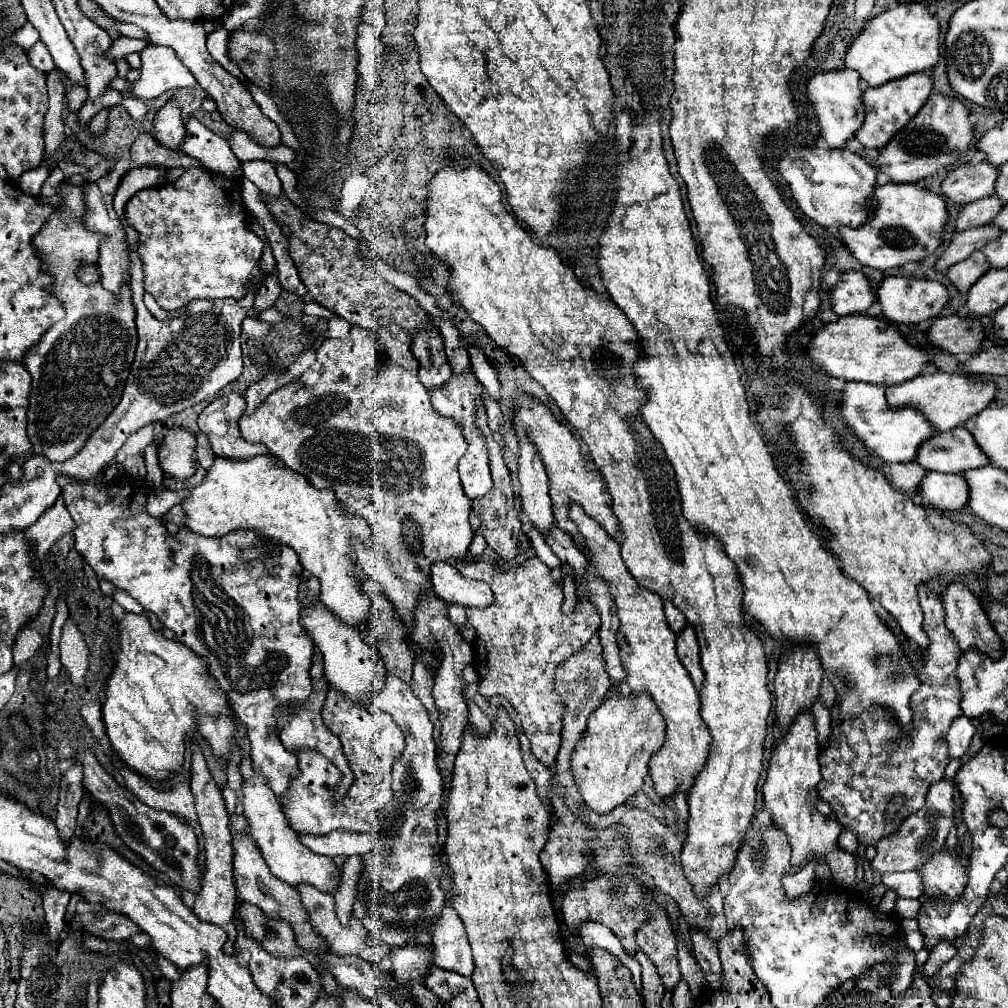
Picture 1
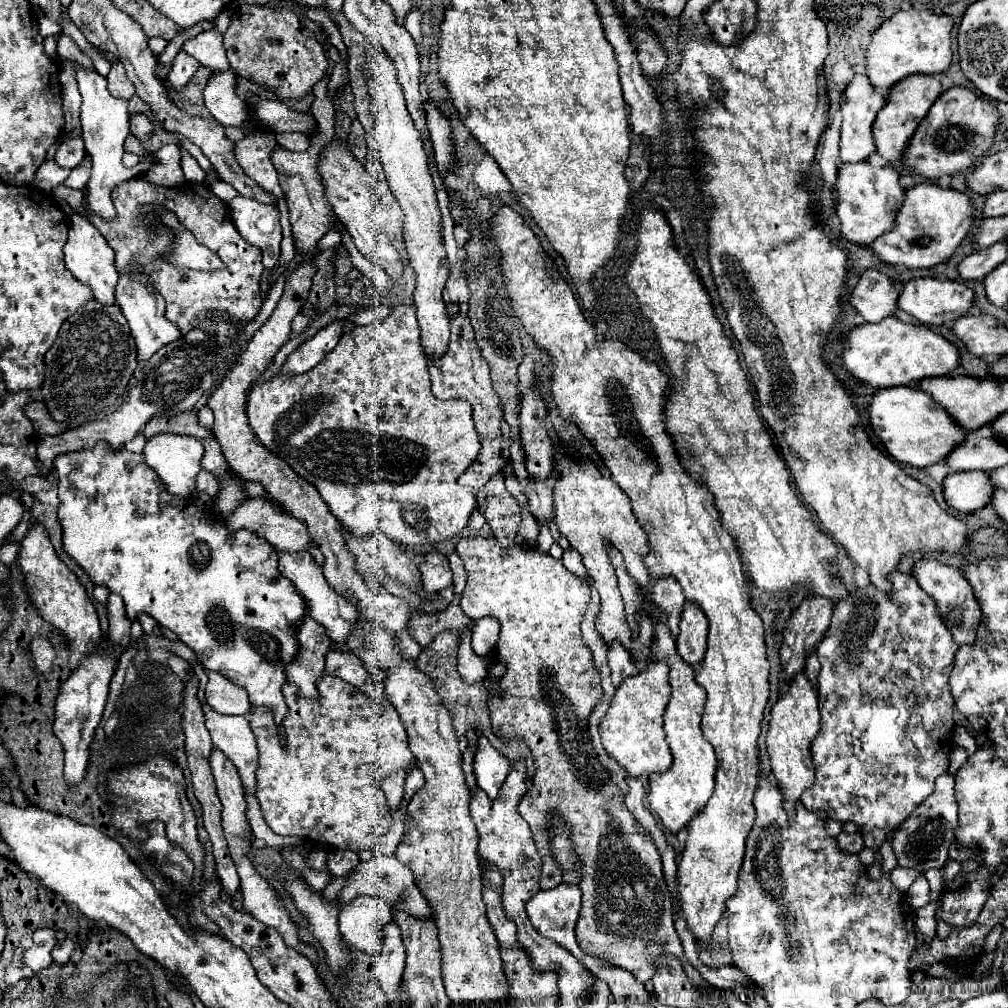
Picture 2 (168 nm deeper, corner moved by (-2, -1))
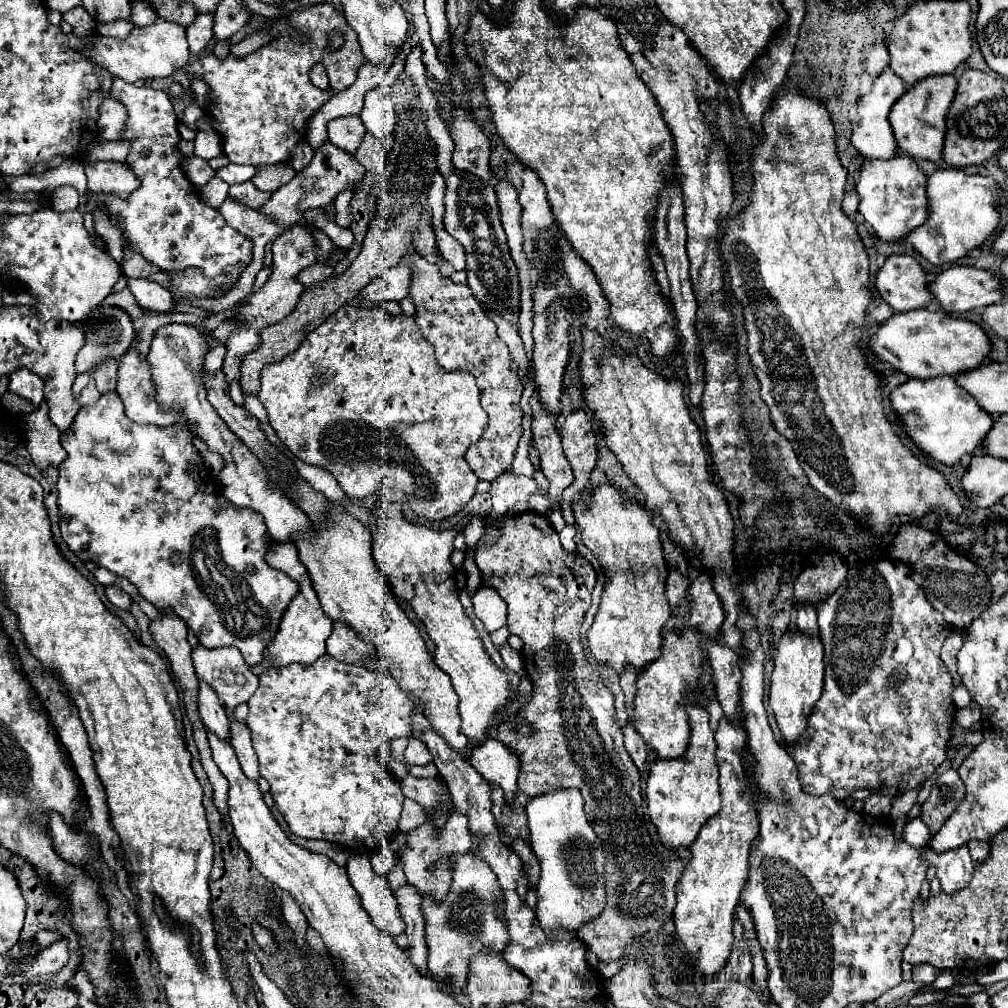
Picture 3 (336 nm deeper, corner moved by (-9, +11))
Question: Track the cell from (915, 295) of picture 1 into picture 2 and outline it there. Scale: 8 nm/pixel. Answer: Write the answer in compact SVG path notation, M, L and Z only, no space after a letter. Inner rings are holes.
M912 278L904 282L900 296L898 296L898 308L908 312L916 322L920 324L936 324L942 326L946 322L954 322L958 316L966 314L972 308L974 292L966 284L950 282L950 280L938 280L938 278Z

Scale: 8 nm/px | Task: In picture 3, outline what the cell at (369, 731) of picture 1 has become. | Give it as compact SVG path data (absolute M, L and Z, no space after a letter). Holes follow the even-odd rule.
M329 654L319 656L313 664L305 666L305 664L289 664L289 666L279 666L279 668L269 668L265 672L261 672L259 676L261 684L257 688L257 692L249 698L249 716L247 716L247 726L251 730L253 736L253 748L259 756L259 772L261 776L271 784L271 794L275 798L277 808L281 810L283 818L287 820L289 828L293 834L301 836L301 838L311 838L311 840L327 840L327 842L337 842L343 844L351 850L355 848L365 848L365 850L373 850L377 846L385 846L387 842L391 844L393 836L397 834L397 822L401 816L401 806L403 806L403 792L399 788L399 782L391 776L391 772L387 772L387 766L377 762L377 752L383 744L391 744L395 738L411 738L409 736L409 700L407 696L401 692L401 688L397 686L397 682L391 676L381 676L373 670L367 670L365 666L355 666L355 664L345 664L335 660Z

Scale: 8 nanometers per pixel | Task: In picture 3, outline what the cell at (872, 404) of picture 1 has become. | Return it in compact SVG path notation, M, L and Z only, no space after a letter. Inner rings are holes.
M939 376L939 378L929 378L929 380L917 380L911 378L905 384L897 386L891 392L891 406L897 412L897 416L903 420L903 424L907 426L907 434L909 438L933 460L943 462L947 466L955 466L959 464L959 460L965 454L973 454L975 450L981 450L985 436L989 434L989 430L993 428L993 416L987 414L985 410L979 408L979 404L975 402L975 398L965 392L963 388L957 386L955 378L951 376Z

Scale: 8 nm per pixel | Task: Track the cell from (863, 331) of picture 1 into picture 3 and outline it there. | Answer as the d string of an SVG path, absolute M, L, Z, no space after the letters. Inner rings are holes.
M923 308L895 314L893 318L885 320L871 336L871 350L895 370L905 372L911 378L927 380L937 376L959 376L981 366L991 352L991 342L979 324L951 318L943 310L931 312Z

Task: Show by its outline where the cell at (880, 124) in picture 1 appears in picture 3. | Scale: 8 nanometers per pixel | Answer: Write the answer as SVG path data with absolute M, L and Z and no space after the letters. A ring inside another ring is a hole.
M953 74L949 76L931 76L929 80L921 80L905 92L903 100L899 100L893 106L893 112L889 116L893 124L893 132L897 136L899 150L915 160L931 160L937 162L943 158L943 138L947 132L945 116L949 112L949 106L955 98L957 90L957 78Z

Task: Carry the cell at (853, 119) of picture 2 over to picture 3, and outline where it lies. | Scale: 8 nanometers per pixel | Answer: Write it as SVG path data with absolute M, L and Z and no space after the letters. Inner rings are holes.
M885 70L875 82L873 88L867 96L863 96L857 104L857 116L853 120L853 136L851 142L857 148L857 152L869 160L891 160L897 156L897 142L889 124L889 110L893 108L893 104L907 92L905 82L895 76L893 70Z

